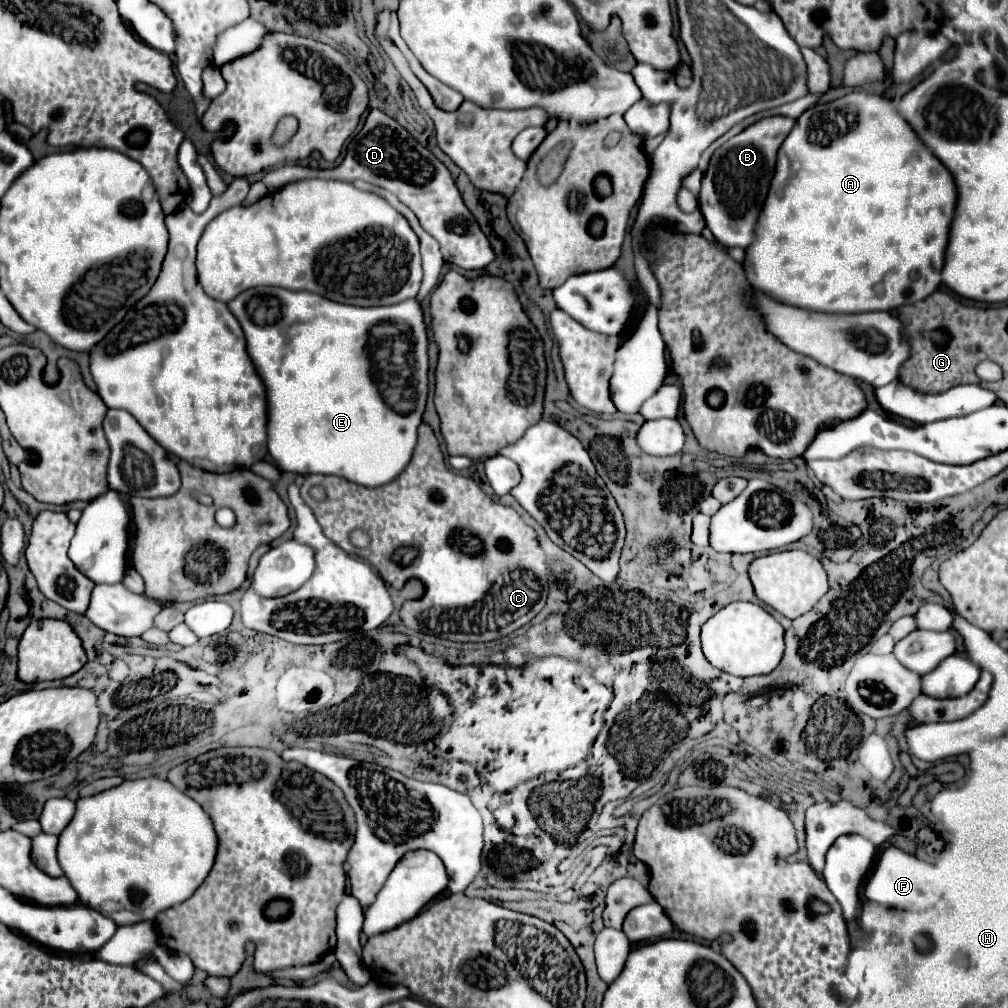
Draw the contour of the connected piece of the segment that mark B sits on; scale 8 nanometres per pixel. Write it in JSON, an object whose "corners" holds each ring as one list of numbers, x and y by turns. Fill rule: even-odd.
{"corners":[[788,116,764,118,752,126,748,126,738,136,730,138,710,160,710,166,702,180,700,190,700,212,706,220,706,226,714,234,714,238,732,248,748,248,754,238,756,220,764,206,774,170,776,170,776,154,782,146,782,140,790,134,796,120],[772,166,772,168,770,168]]}

